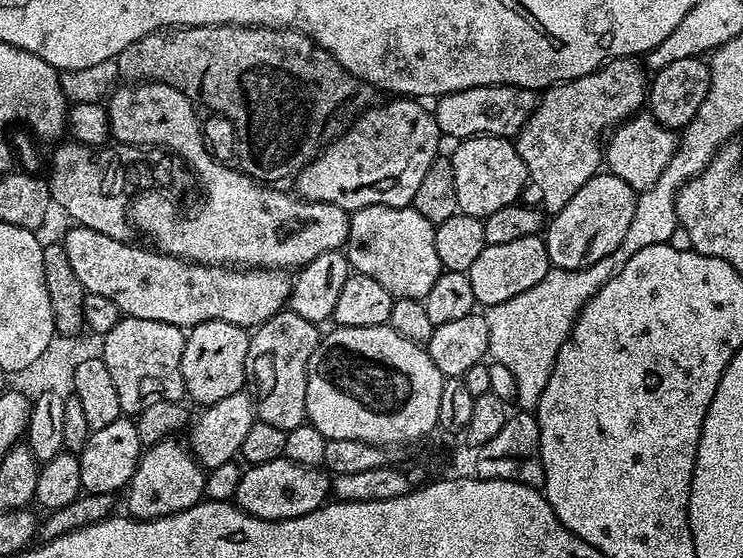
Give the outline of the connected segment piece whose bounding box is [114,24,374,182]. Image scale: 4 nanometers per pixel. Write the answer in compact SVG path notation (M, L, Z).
M207 24L206 26L194 26L193 28L161 28L159 32L151 32L142 38L138 38L138 42L130 42L130 46L126 46L126 50L122 50L117 54L114 67L117 77L121 81L132 82L128 80L136 80L135 82L151 82L174 86L182 94L186 94L189 101L199 102L201 105L204 103L208 107L207 111L209 113L230 118L230 122L234 122L236 136L240 139L238 149L239 167L247 176L251 176L252 179L261 182L280 182L276 180L288 179L288 181L291 181L299 176L300 171L314 157L319 156L325 147L326 139L324 140L324 135L329 132L329 137L335 138L339 136L353 117L365 111L373 103L372 96L374 96L374 89L370 85L363 83L354 74L350 74L350 70L343 68L327 50L322 46L318 46L306 34L295 32L293 28L262 28L242 24Z

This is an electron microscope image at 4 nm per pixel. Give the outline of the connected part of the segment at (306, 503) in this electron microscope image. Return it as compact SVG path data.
M283 458L245 467L234 497L237 508L263 520L289 520L324 507L330 496L330 476L323 467L304 468Z

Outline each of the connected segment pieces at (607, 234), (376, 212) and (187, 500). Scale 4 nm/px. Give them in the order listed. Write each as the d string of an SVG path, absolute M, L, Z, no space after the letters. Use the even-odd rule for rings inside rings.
M611 174L592 176L590 182L547 221L543 238L549 265L562 270L582 270L618 250L618 242L622 242L626 230L630 230L637 195L622 178Z
M366 206L350 215L346 255L352 272L374 278L397 300L423 300L434 282L438 282L441 266L434 247L435 227L414 207Z
M176 438L160 440L141 455L138 466L126 489L128 495L127 515L134 520L153 520L190 510L190 506L205 499L205 469L200 467L187 443L179 444Z

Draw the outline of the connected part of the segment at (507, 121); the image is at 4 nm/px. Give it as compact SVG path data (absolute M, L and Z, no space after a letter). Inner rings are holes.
M513 84L474 86L470 90L458 90L435 101L434 115L440 127L441 137L453 136L453 141L469 140L471 136L515 137L530 118L538 103L533 89L519 88Z

